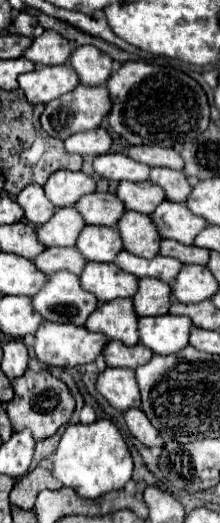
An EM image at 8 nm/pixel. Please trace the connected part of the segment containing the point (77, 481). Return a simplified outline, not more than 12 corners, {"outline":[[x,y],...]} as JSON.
{"outline":[[106,418],[70,424],[54,476],[84,498],[124,488],[132,454]]}

